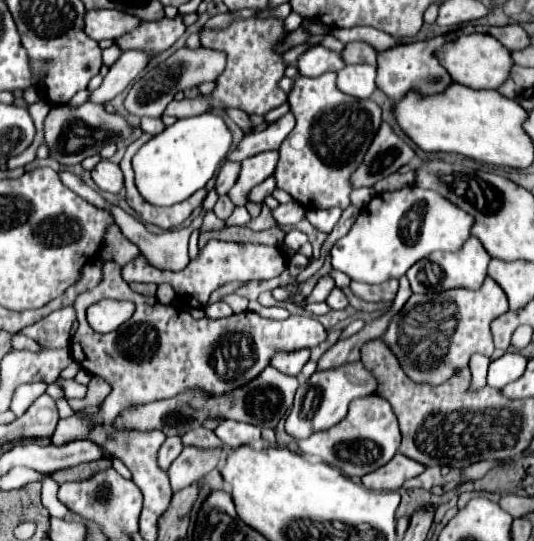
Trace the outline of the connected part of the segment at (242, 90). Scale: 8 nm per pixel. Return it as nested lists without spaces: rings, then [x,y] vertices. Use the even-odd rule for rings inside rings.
[[[234,18],[226,28],[220,30],[200,30],[202,46],[218,48],[228,54],[228,64],[224,74],[216,80],[216,90],[210,96],[200,96],[196,100],[174,100],[164,110],[166,116],[188,118],[194,114],[206,112],[210,106],[224,110],[226,106],[240,108],[246,114],[266,116],[270,110],[282,106],[286,102],[286,94],[278,88],[280,78],[284,76],[282,56],[274,52],[274,44],[286,36],[280,20],[258,20],[258,18]]]

